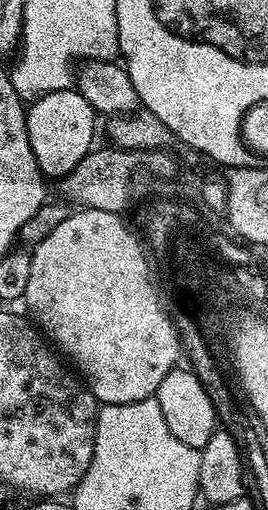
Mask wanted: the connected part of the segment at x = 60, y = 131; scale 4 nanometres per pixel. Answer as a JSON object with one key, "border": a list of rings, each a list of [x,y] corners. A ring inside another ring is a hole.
{"border":[[[75,88],[44,93],[27,106],[26,112],[30,147],[34,147],[34,159],[38,159],[38,167],[45,178],[65,177],[78,167],[78,163],[82,163],[85,155],[92,152],[98,115]]]}

